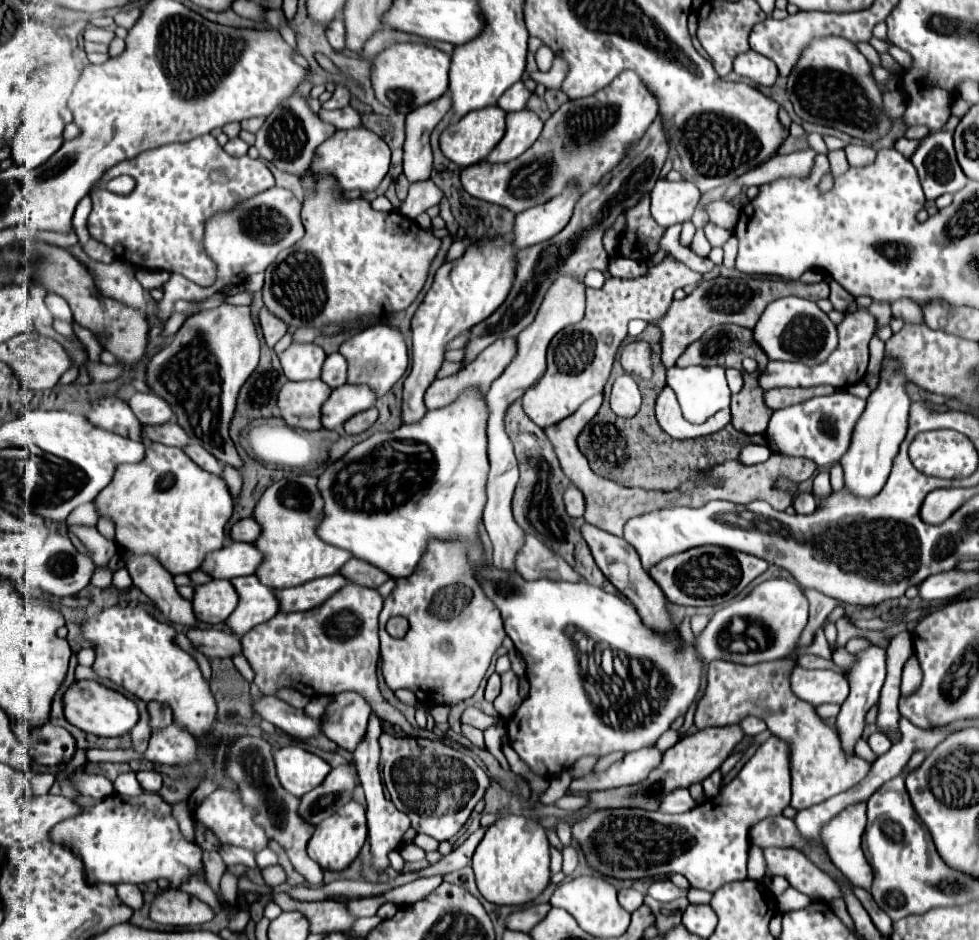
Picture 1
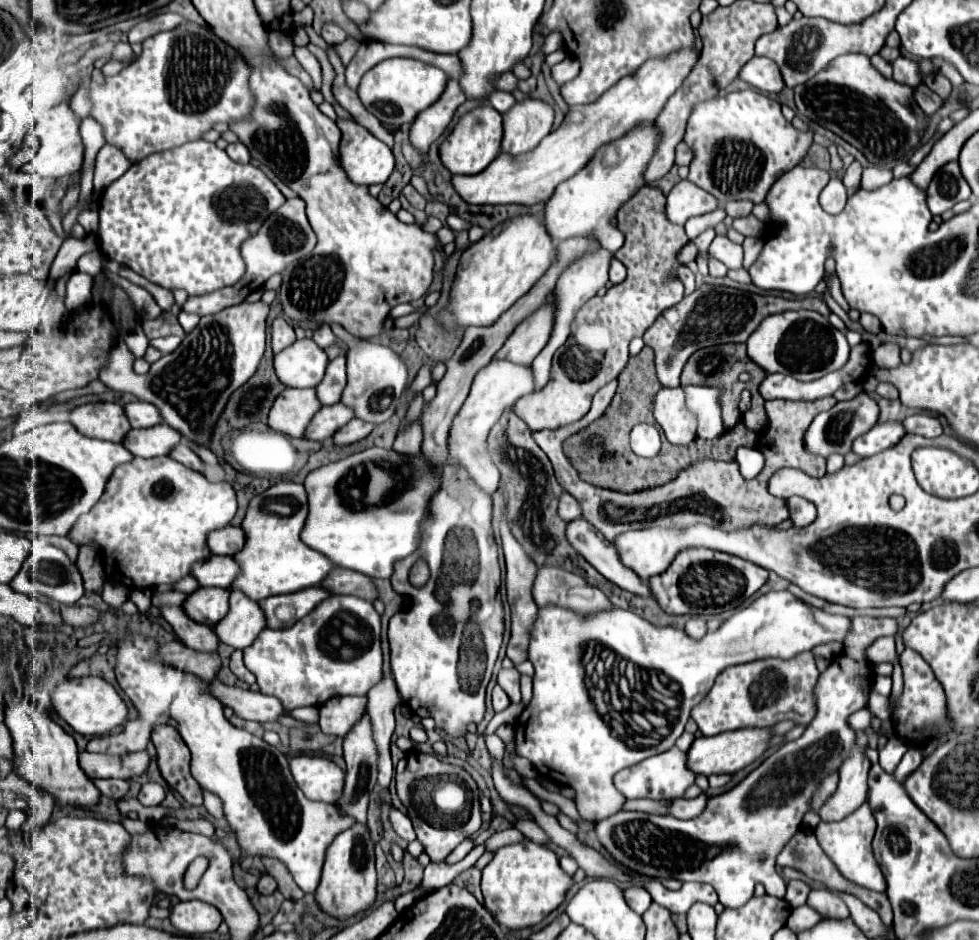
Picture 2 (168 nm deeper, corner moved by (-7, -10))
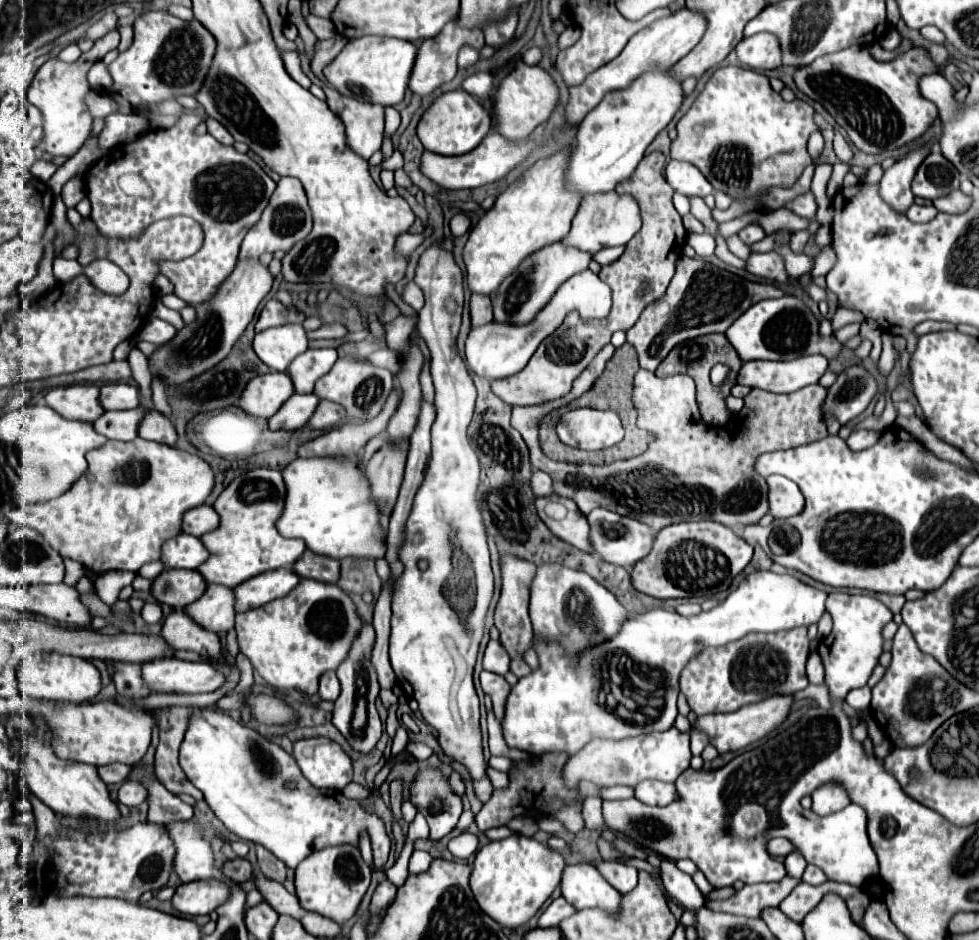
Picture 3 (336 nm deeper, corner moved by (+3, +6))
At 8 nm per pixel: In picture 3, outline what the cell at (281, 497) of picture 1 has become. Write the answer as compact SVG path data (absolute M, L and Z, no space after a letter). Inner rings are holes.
M254 468L238 478L234 478L216 498L214 508L220 516L220 528L216 532L208 532L200 542L208 548L208 560L198 568L204 576L206 584L222 584L228 588L236 588L244 580L258 576L266 570L276 568L292 568L292 564L306 550L302 540L284 538L278 534L274 522L282 514L284 508L284 480L278 470L272 468Z

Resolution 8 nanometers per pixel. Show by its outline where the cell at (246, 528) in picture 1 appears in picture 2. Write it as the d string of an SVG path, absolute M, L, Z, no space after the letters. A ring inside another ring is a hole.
M226 526L208 534L208 548L212 550L212 554L234 556L242 550L244 544L246 544L246 534L242 528Z

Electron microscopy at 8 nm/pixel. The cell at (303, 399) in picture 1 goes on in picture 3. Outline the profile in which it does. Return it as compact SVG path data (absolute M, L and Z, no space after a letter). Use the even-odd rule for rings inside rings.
M268 372L264 376L256 376L256 380L248 382L248 388L244 388L244 396L240 396L240 408L252 416L270 418L278 412L278 408L294 394L294 384L286 372Z

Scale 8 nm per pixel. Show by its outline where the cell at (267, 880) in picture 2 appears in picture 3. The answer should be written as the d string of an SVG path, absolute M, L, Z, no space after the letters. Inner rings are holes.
M246 858L228 860L228 862L222 864L220 870L224 872L224 876L228 876L236 884L242 884L242 882L246 882L246 880L252 878L252 864Z

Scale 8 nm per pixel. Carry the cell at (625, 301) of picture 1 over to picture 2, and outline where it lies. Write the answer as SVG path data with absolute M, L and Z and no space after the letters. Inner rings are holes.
M644 186L618 210L618 228L626 236L626 242L616 252L616 258L628 268L628 276L622 284L612 286L604 296L594 296L586 302L586 306L576 314L570 338L554 354L552 376L546 388L526 394L516 402L514 412L532 432L560 428L586 416L592 396L602 386L616 380L624 370L630 340L644 334L666 308L672 308L682 300L682 282L676 278L664 282L664 276L678 266L676 252L688 242L688 236L682 226L668 222L664 204L666 198L658 188Z

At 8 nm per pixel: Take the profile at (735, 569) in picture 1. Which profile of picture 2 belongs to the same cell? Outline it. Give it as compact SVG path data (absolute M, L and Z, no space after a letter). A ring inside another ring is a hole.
M686 548L682 550L670 568L650 578L650 590L658 604L670 614L722 614L738 608L746 598L760 590L768 580L768 570L742 560L732 554L708 550L708 548Z

